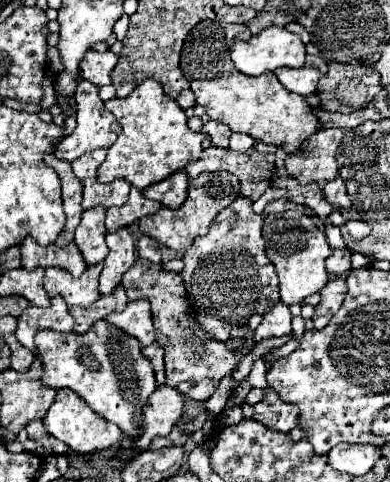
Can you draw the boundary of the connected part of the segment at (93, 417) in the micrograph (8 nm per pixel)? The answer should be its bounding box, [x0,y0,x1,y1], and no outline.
[43,389,123,455]

